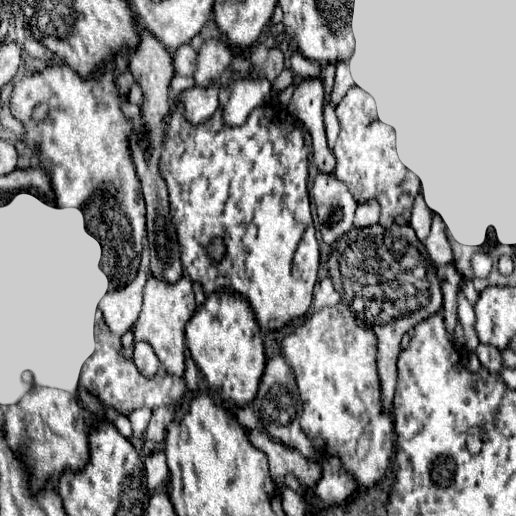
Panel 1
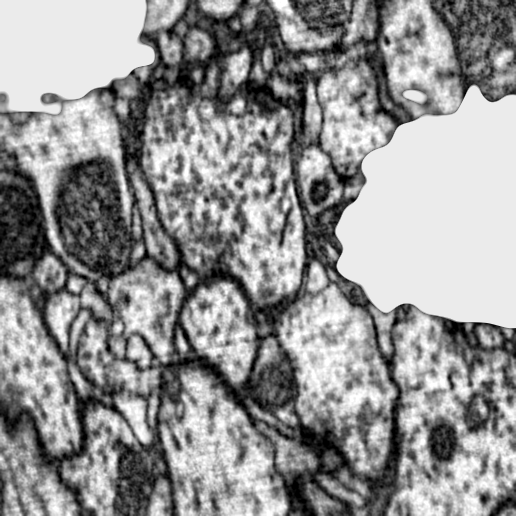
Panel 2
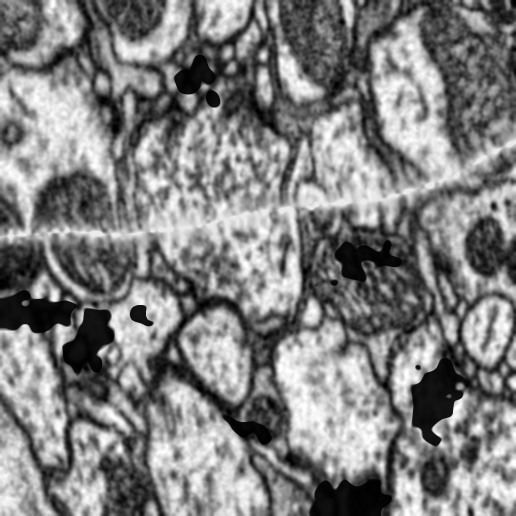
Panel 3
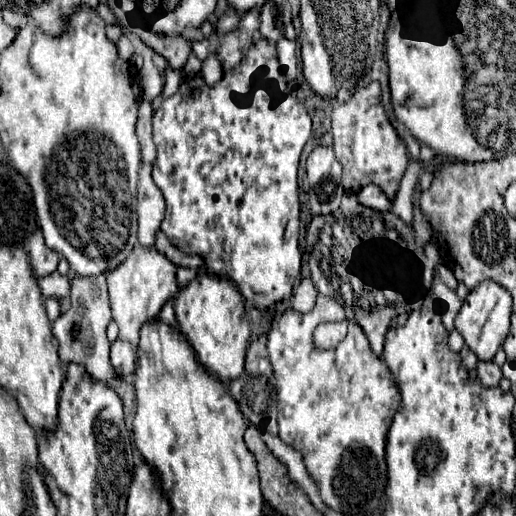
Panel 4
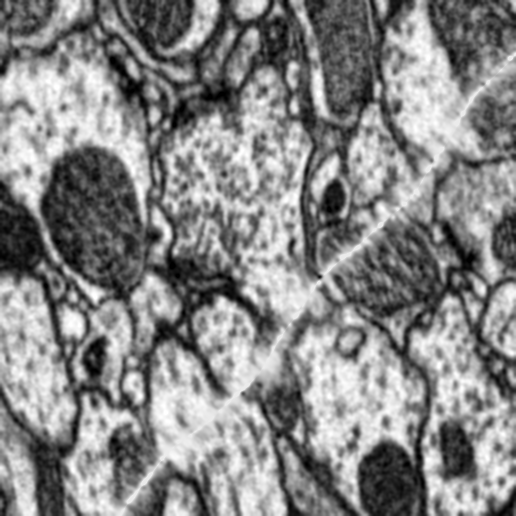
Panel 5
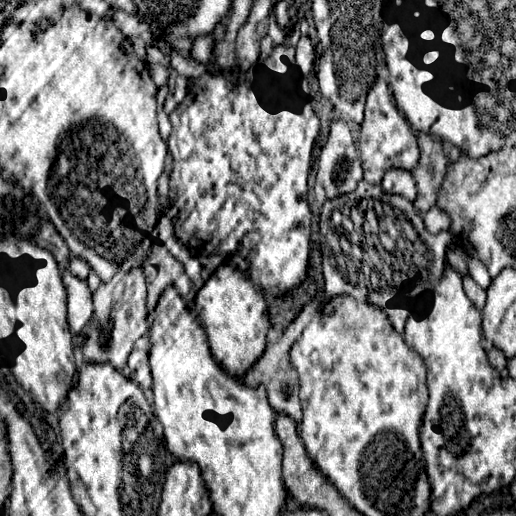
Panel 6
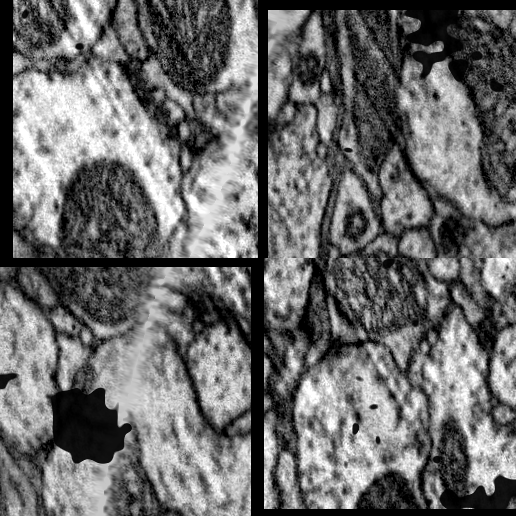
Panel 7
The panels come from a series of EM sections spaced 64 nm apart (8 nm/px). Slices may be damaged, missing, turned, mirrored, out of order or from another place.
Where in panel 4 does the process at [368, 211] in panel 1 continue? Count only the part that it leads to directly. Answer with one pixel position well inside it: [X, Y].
[373, 197]

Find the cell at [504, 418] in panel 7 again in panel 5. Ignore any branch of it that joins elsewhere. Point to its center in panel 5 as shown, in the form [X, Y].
[497, 365]

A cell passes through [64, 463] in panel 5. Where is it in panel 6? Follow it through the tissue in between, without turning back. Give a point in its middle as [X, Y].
[106, 425]

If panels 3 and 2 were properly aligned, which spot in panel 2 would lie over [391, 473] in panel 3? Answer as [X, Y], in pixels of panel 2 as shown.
[402, 440]

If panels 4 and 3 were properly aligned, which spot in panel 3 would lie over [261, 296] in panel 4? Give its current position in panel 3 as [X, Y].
[266, 323]

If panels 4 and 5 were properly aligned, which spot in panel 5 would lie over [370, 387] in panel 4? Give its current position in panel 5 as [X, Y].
[394, 388]

